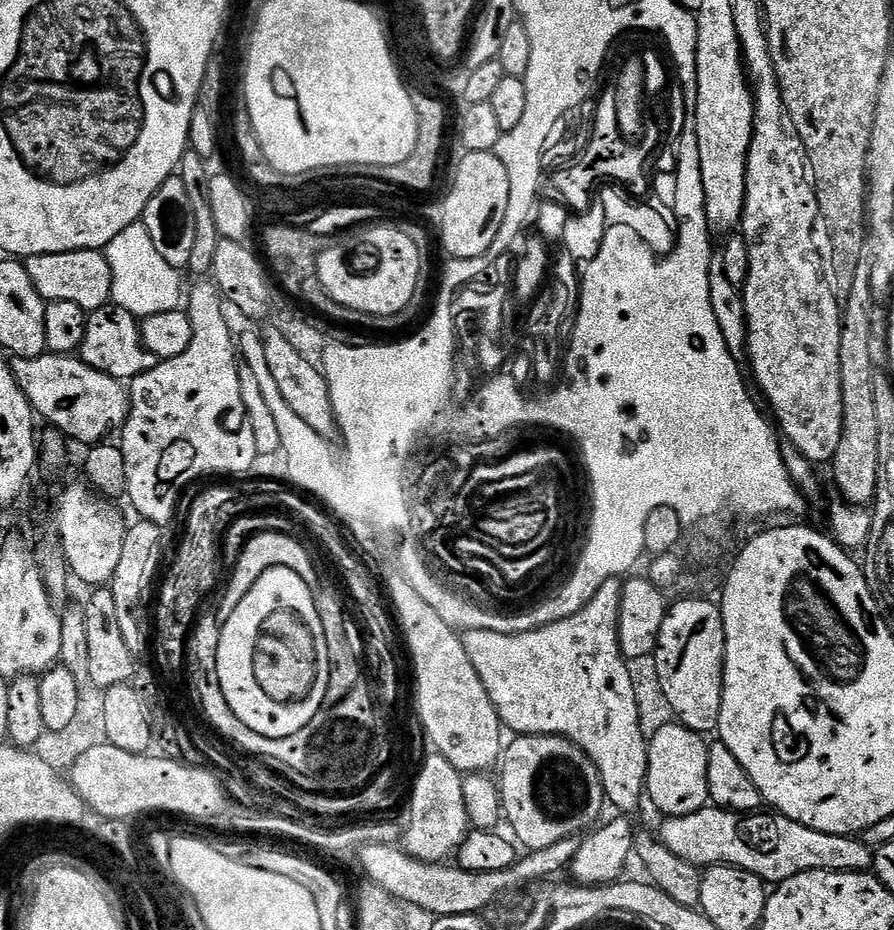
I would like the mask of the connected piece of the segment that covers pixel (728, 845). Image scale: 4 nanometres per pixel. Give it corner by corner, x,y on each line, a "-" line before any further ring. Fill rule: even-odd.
705,806
694,814
667,817
663,823
658,838
687,864
701,869
713,864
745,868
772,886
810,870
868,872
874,864
873,849
863,839
819,832
768,810
730,812
726,808

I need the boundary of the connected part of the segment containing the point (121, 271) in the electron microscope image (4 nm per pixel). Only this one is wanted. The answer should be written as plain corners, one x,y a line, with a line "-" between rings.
137,222
126,226
126,230
122,230
122,234
118,234
118,238
114,238
114,242
110,242
106,249
106,255
108,261
110,262
110,274
112,275
112,298
111,303
116,304
122,310
126,310
130,315
134,317
139,317
141,314
151,314
154,312
174,312
177,311
179,302
182,300
182,292
180,296
180,276
181,273
174,267
170,266
170,262
166,262
166,258
162,258
162,254
158,254
158,249
154,246
154,241
150,239
150,234
146,230
146,226
143,222

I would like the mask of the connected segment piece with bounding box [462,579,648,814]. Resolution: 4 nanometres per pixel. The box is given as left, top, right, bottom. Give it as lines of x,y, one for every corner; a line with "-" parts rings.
619,579
606,581
584,609
553,624
520,635
469,627
462,639
503,727
521,736
561,736
574,742
598,766
607,803
611,807
613,804
617,813
633,814
640,808
640,799
643,801
646,796
648,740
640,725
636,684
628,669
631,667
620,652
621,585

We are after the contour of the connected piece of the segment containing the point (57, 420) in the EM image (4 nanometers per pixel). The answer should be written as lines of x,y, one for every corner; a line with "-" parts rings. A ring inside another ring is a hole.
45,352
34,359
11,357
9,364
19,388
23,390
27,400
32,405
33,413
42,420
44,418
53,429
71,441
74,439
84,444
83,446
101,443
106,437
109,437
106,435
110,432
114,431
113,433
115,433
121,429
128,417
131,395
127,387
121,381
106,375
105,372
94,370
93,367
75,355
64,356

